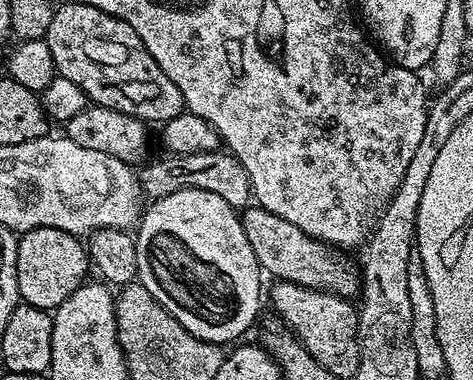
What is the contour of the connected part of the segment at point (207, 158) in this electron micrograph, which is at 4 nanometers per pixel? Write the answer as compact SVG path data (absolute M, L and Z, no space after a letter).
M218 150L186 156L165 154L162 157L162 160L157 160L154 164L146 163L139 172L142 193L146 197L149 196L150 201L163 198L167 194L175 194L175 190L194 188L195 190L207 190L211 194L219 194L219 198L223 198L223 202L227 202L235 210L250 207L253 194L251 182L247 178L247 170L243 170L243 166L233 157L232 152Z

